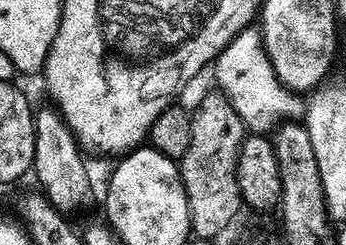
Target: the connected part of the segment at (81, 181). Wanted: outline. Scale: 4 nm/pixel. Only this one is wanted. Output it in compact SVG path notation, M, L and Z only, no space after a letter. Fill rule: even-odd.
M54 106L38 108L35 111L35 144L33 145L33 176L39 184L38 190L47 196L47 199L60 213L65 216L74 216L74 211L79 211L91 199L91 175L87 172L88 160L85 158L84 152L80 151L78 143L75 142L71 131L65 125L63 118Z

